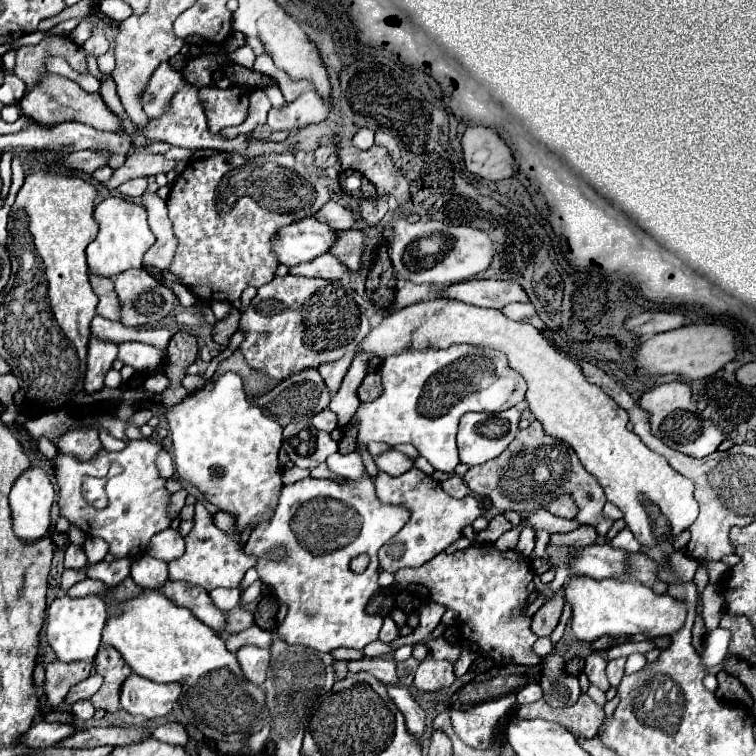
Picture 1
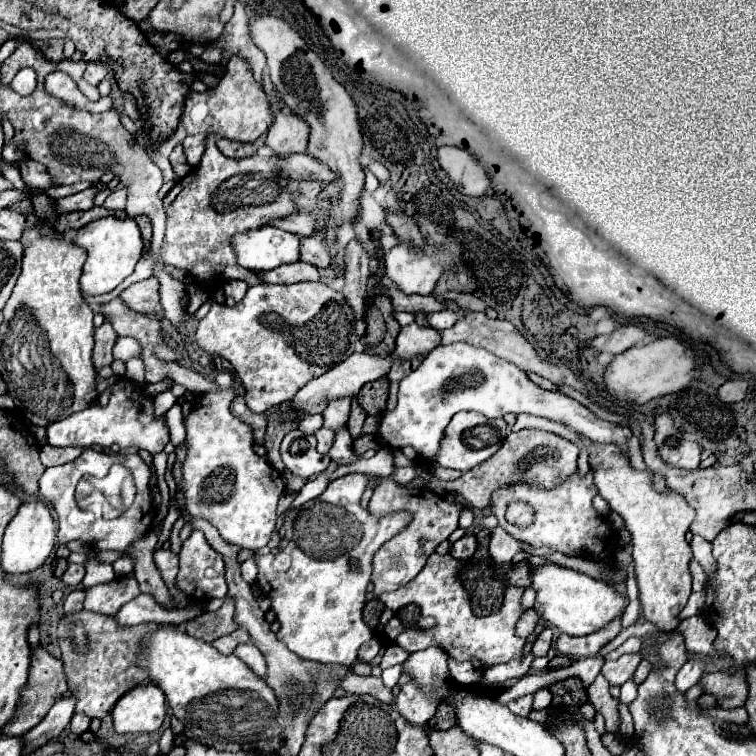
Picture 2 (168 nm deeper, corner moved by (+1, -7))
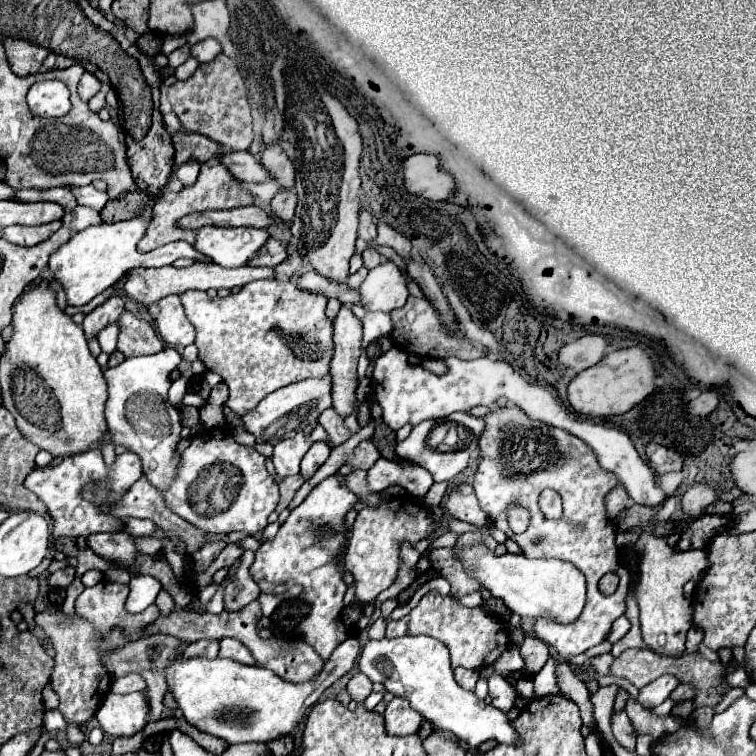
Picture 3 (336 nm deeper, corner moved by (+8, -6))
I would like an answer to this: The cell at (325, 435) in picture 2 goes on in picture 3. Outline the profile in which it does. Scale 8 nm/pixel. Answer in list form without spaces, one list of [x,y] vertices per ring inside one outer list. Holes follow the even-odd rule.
[[[318,441],[318,443],[312,443],[312,447],[308,449],[306,457],[302,459],[302,475],[308,479],[316,473],[316,469],[328,459],[330,455],[330,445],[326,441]]]

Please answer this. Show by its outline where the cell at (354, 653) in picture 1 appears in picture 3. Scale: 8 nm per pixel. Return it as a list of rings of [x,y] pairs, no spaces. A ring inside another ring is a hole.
[[[356,673],[350,681],[348,681],[348,693],[354,701],[362,703],[370,693],[372,693],[372,681],[364,675],[364,673]]]

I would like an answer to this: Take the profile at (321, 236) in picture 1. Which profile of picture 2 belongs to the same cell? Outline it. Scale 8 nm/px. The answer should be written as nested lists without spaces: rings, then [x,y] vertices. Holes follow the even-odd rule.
[[[263,226],[231,238],[237,264],[249,270],[273,270],[299,258],[299,236]]]

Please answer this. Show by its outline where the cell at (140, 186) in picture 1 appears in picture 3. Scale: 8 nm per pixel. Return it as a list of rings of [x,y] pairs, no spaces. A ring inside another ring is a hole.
[[[86,185],[86,187],[72,187],[72,193],[76,197],[76,201],[80,205],[88,205],[92,209],[102,211],[106,207],[106,203],[110,201],[106,191],[98,191],[94,185]]]

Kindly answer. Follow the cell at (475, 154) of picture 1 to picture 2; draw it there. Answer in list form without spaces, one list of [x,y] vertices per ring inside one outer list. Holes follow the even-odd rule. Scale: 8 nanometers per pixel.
[[[443,146],[437,150],[437,162],[455,188],[465,190],[465,196],[483,196],[487,192],[489,176],[467,150]]]

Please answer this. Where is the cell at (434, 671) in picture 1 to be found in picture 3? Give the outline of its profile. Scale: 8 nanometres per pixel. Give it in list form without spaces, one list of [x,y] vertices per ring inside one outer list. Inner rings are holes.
[[[394,697],[384,713],[386,731],[390,735],[410,735],[416,733],[422,725],[422,715],[410,707],[404,697]]]

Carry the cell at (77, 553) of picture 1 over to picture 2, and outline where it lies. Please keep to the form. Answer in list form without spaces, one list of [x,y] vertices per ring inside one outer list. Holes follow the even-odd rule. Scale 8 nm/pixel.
[[[69,564],[69,568],[65,570],[65,574],[63,574],[61,580],[67,586],[77,586],[77,584],[81,584],[83,576],[85,576],[85,566],[81,566],[81,564]]]

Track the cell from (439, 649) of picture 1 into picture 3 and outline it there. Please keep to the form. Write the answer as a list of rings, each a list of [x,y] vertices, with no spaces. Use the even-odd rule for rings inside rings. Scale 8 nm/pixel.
[[[456,667],[456,669],[454,669],[454,679],[456,679],[456,683],[462,685],[462,687],[466,687],[466,689],[470,689],[470,691],[474,691],[474,685],[476,685],[478,677],[480,677],[480,671],[464,669],[464,667]]]

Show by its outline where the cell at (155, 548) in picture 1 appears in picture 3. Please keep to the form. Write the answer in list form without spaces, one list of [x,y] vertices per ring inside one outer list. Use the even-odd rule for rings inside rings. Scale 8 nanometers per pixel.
[[[102,579],[98,585],[94,585],[94,587],[90,587],[90,589],[84,589],[84,591],[78,595],[78,599],[76,599],[76,613],[78,613],[80,617],[92,621],[94,627],[96,627],[96,631],[98,631],[100,635],[106,635],[110,629],[120,627],[124,633],[128,633],[130,637],[138,639],[140,633],[142,633],[142,629],[144,629],[148,623],[152,623],[152,621],[160,615],[160,609],[158,609],[156,605],[150,605],[146,611],[142,611],[142,613],[138,613],[138,615],[130,615],[130,613],[124,609],[124,601],[126,601],[129,592],[130,589],[127,584],[119,584],[108,581],[108,579]]]

